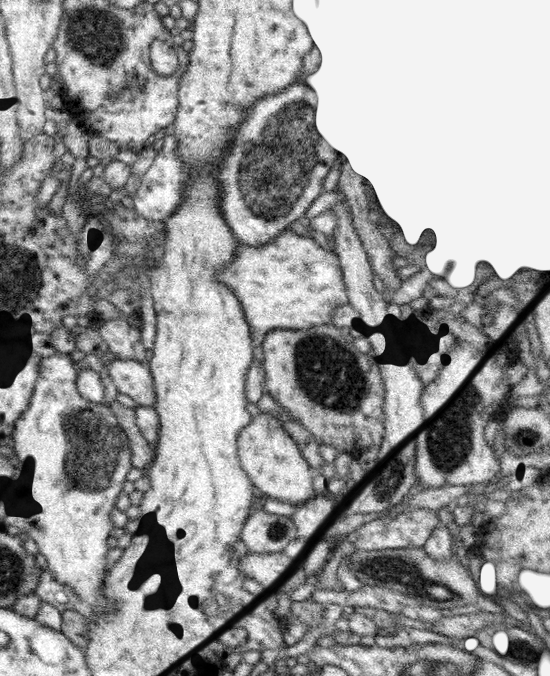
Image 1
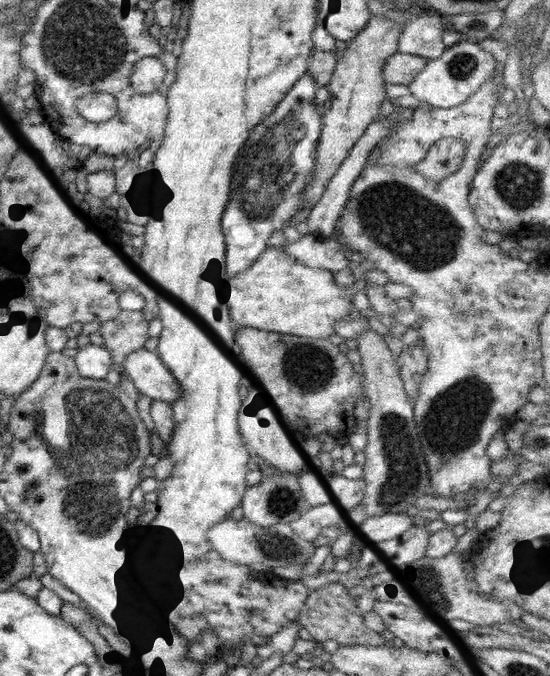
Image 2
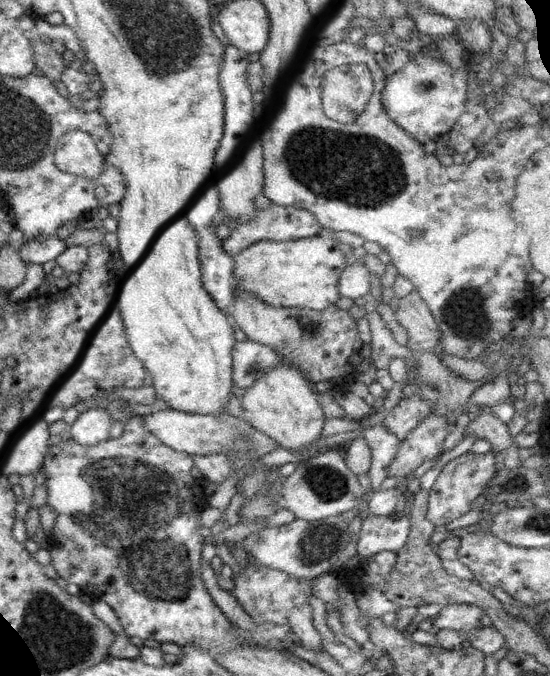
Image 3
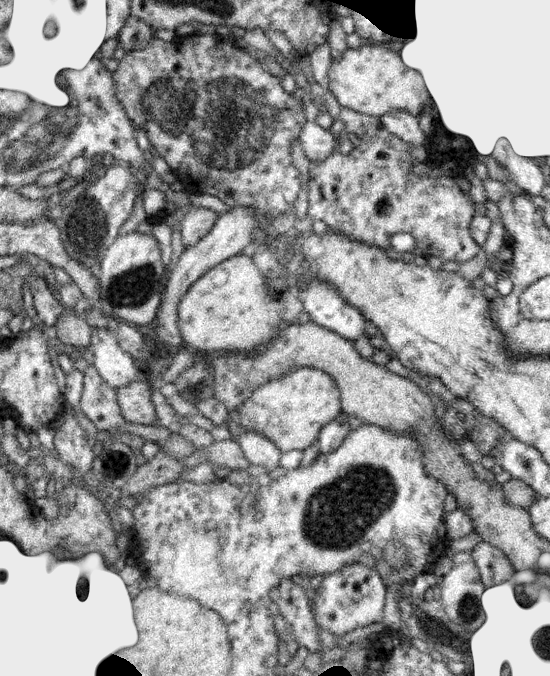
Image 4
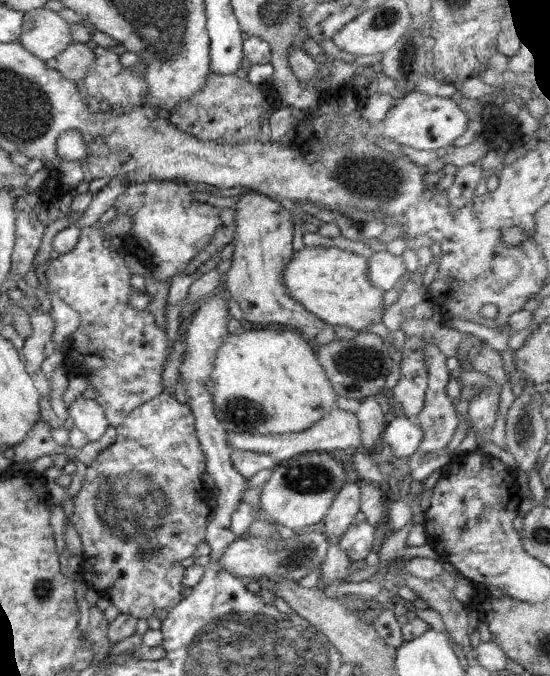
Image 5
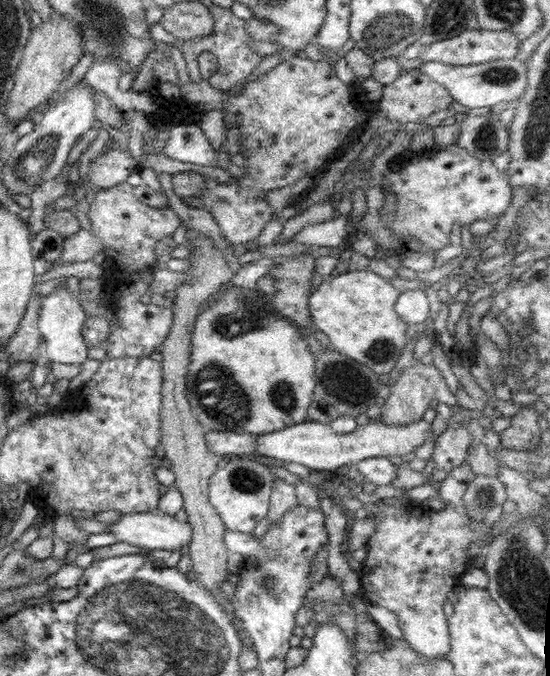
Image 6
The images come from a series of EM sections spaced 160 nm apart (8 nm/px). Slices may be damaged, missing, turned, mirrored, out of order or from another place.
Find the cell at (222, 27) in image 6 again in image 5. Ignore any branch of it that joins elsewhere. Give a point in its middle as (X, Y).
(107, 82)

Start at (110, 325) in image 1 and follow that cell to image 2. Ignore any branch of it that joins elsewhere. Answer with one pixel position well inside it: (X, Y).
(127, 333)

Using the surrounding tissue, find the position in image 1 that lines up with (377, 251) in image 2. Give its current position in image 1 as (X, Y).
(390, 248)

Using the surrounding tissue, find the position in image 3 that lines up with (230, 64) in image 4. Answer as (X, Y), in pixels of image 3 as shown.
(77, 537)

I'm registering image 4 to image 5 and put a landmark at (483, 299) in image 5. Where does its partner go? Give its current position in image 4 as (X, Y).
(179, 526)

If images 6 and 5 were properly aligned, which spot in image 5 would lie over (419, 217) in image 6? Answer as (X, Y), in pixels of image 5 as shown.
(372, 176)

